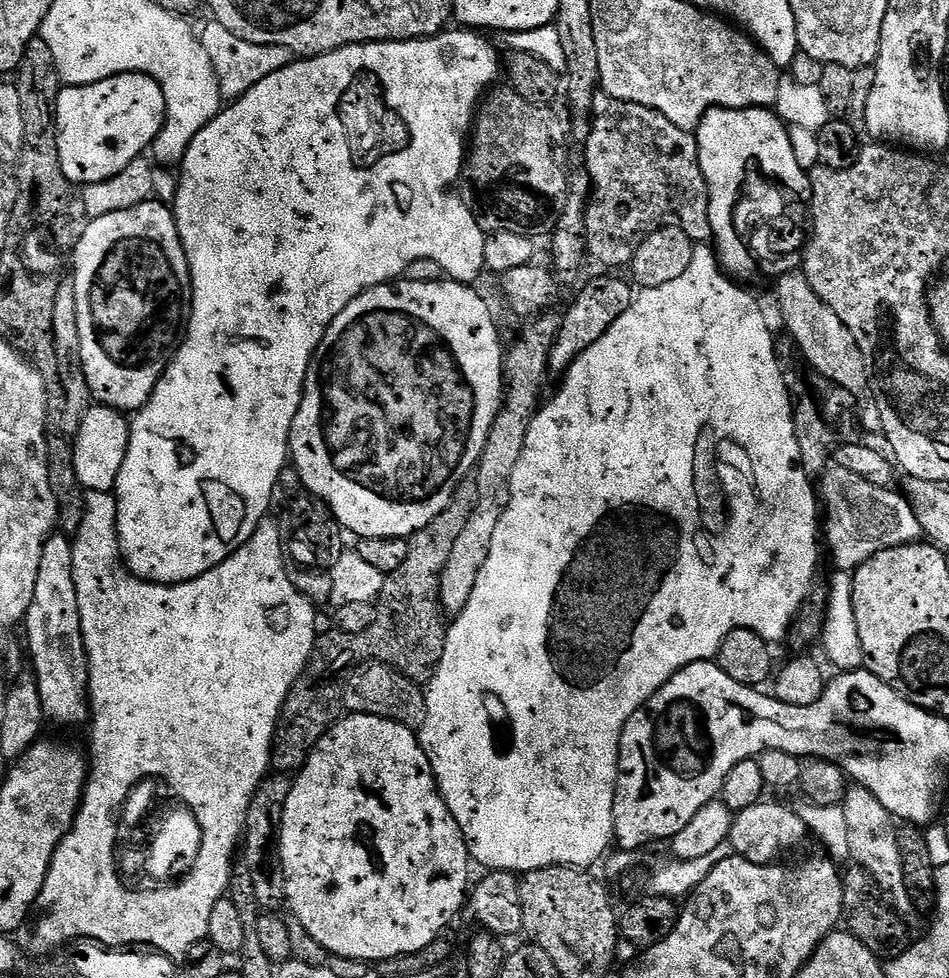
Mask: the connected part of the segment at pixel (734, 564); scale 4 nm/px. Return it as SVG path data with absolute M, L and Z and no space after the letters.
M708 242L697 243L694 247L694 258L690 258L690 266L679 276L662 286L640 288L633 295L632 304L586 350L574 361L559 381L560 389L552 401L545 403L537 412L534 422L530 422L530 430L526 433L526 446L522 446L522 458L518 458L518 466L514 466L514 474L510 478L510 502L502 514L502 522L494 529L494 542L490 542L490 554L478 574L478 582L474 586L474 594L470 594L470 602L447 625L444 638L442 658L434 670L431 680L426 685L426 722L418 730L420 745L432 767L438 790L450 810L454 814L454 822L458 822L458 830L462 830L462 838L468 847L468 855L473 861L481 864L481 869L494 872L514 872L523 874L539 868L582 868L591 869L595 860L603 861L606 853L613 847L616 831L614 830L614 794L618 778L618 762L620 761L620 739L626 722L631 718L662 685L667 684L680 669L694 662L703 660L715 661L718 650L735 628L754 630L769 642L783 641L792 627L792 619L800 613L804 601L808 599L813 587L812 571L816 568L816 536L818 540L818 492L804 467L800 465L798 446L794 438L794 418L792 417L793 393L790 385L784 380L785 369L776 355L776 340L768 329L768 320L760 309L760 304L733 277L725 274L716 258L716 253Z

